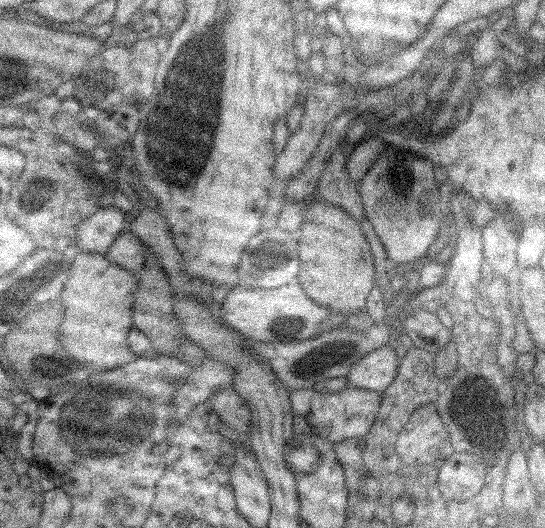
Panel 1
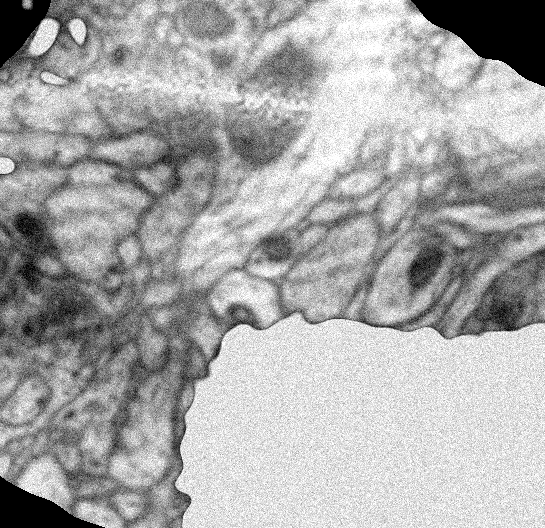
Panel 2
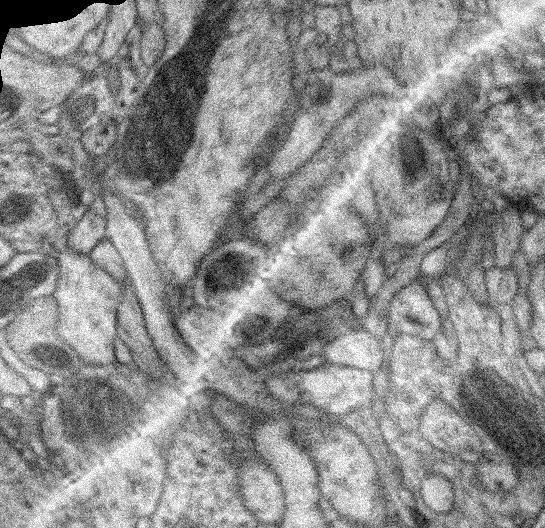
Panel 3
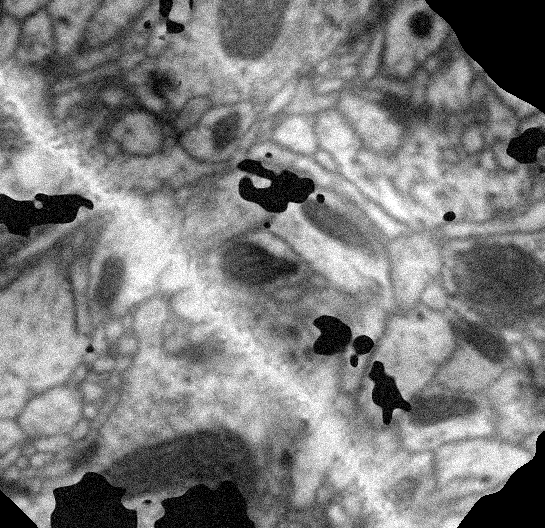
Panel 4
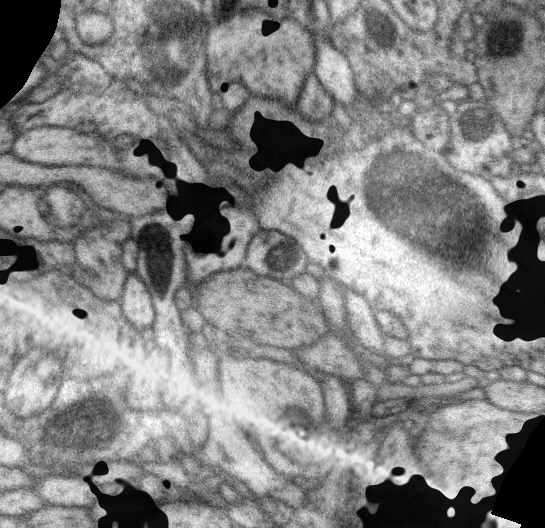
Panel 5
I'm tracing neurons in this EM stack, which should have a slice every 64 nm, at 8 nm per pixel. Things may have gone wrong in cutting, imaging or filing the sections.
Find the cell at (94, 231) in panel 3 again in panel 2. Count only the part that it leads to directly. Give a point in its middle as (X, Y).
(146, 150)

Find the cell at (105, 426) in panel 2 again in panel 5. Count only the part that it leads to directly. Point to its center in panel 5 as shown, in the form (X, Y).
(82, 97)

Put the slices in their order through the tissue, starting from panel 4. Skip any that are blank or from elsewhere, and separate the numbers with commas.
4, 3, 1, 5, 2

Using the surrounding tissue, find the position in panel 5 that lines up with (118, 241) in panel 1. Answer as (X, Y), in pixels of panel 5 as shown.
(326, 99)

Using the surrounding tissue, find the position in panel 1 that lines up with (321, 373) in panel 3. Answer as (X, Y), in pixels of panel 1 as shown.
(333, 396)

